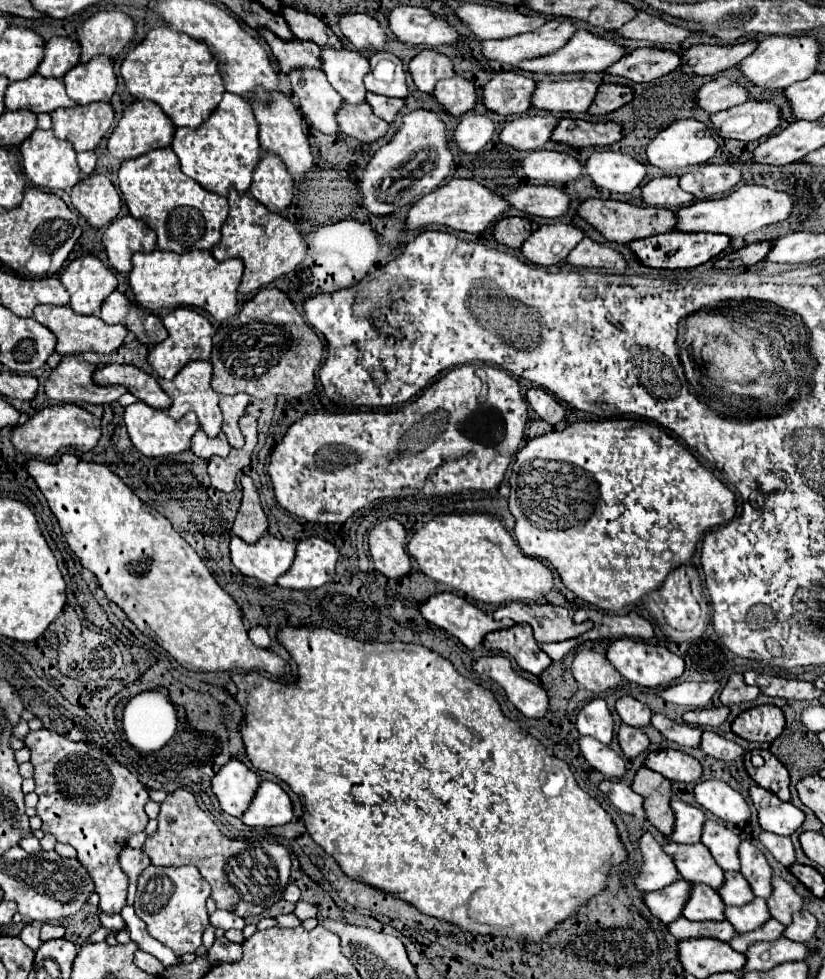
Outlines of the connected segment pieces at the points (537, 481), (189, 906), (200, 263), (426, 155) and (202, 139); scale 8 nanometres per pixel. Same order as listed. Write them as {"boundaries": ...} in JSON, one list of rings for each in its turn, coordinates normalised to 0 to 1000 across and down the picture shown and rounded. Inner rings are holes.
{"boundaries":[[[[732,427],[732,429],[720,429],[720,431],[698,431],[679,441],[672,439],[672,441],[645,447],[625,464],[625,472],[621,476],[621,486],[618,486],[618,496],[621,496],[618,523],[625,529],[623,545],[625,545],[625,552],[628,552],[628,558],[633,560],[633,564],[669,576],[688,603],[693,603],[708,615],[715,615],[722,621],[735,623],[735,625],[749,625],[759,617],[768,617],[783,605],[798,601],[802,597],[802,592],[822,576],[829,576],[839,570],[848,547],[853,547],[858,539],[873,537],[875,533],[882,535],[892,525],[892,507],[861,480],[856,480],[834,462],[834,458],[827,456],[817,445],[812,445],[805,437],[798,437],[795,433],[776,431],[776,427]]],[[[179,885],[167,897],[167,911],[162,930],[165,936],[177,942],[177,950],[184,958],[194,960],[211,970],[213,977],[225,972],[238,972],[245,964],[245,952],[252,946],[250,919],[255,915],[255,905],[245,899],[245,893],[235,885],[218,887],[189,887]]],[[[187,255],[160,261],[160,278],[155,288],[165,308],[175,317],[187,319],[194,315],[238,315],[252,319],[259,327],[274,327],[288,319],[288,290],[293,276],[293,266],[281,264],[264,268],[252,255],[235,255],[228,259]]],[[[502,112],[490,118],[487,129],[475,139],[475,143],[458,151],[458,155],[446,165],[436,182],[441,210],[453,221],[475,219],[480,212],[495,210],[504,202],[528,194],[543,182],[545,170],[548,157],[543,153],[538,125],[526,114]]],[[[274,94],[250,127],[245,127],[240,133],[213,133],[208,153],[221,168],[221,176],[252,196],[259,196],[264,200],[276,200],[279,192],[288,194],[291,198],[301,196],[305,176],[318,159],[313,145],[313,125],[308,121],[305,108],[291,98]]]]}

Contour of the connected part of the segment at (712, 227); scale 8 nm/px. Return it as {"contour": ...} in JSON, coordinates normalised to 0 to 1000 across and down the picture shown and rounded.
{"contour":[[[897,190],[892,196],[878,202],[868,204],[853,204],[853,206],[841,206],[836,210],[829,210],[819,217],[819,233],[824,237],[863,237],[863,239],[880,239],[885,243],[892,241],[904,241],[907,237],[921,235],[931,229],[948,227],[958,221],[960,217],[960,200],[953,196],[941,196],[926,190]]]}

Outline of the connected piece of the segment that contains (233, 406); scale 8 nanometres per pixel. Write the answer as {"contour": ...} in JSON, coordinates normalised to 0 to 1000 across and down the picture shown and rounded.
{"contour":[[[284,402],[284,404],[267,404],[267,417],[272,423],[272,437],[269,441],[274,443],[276,451],[281,458],[293,458],[296,456],[296,445],[291,441],[288,429],[298,423],[303,404],[301,402]]]}

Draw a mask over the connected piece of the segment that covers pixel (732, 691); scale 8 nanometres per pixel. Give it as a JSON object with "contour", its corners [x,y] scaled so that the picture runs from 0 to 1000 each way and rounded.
{"contour":[[[887,688],[882,693],[882,699],[878,701],[878,705],[873,707],[873,717],[878,721],[885,721],[885,719],[895,719],[895,717],[909,717],[914,715],[916,711],[921,709],[919,701],[907,701],[902,697],[902,691],[899,688]]]}

